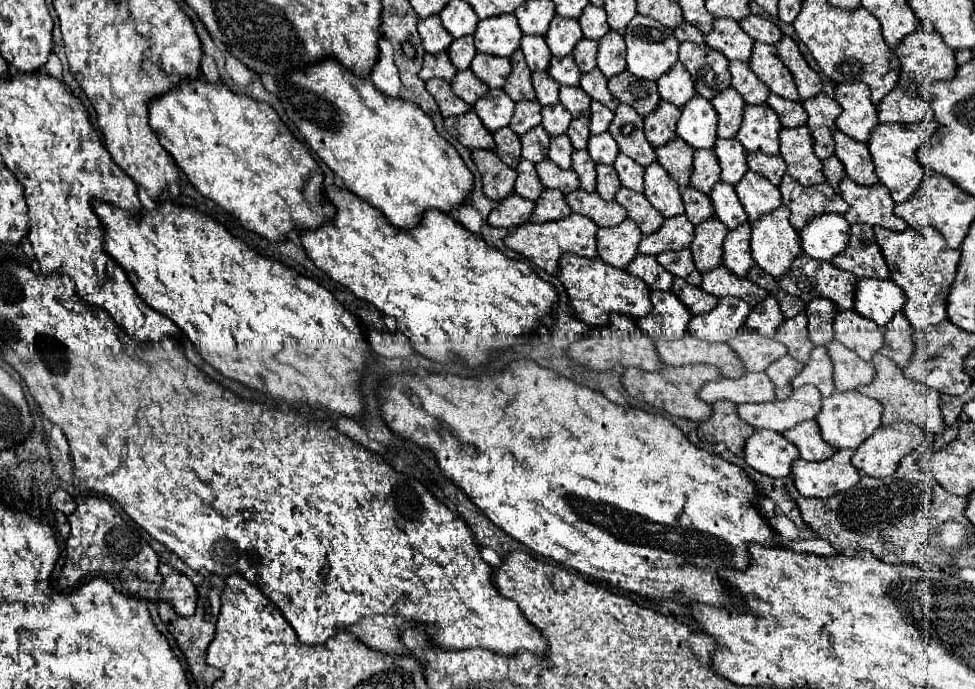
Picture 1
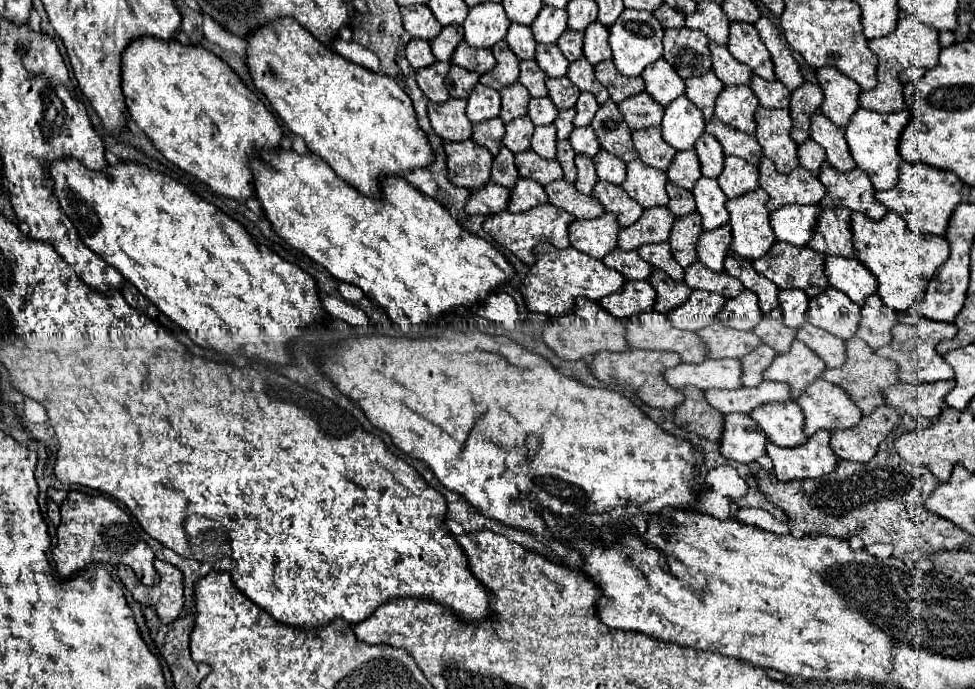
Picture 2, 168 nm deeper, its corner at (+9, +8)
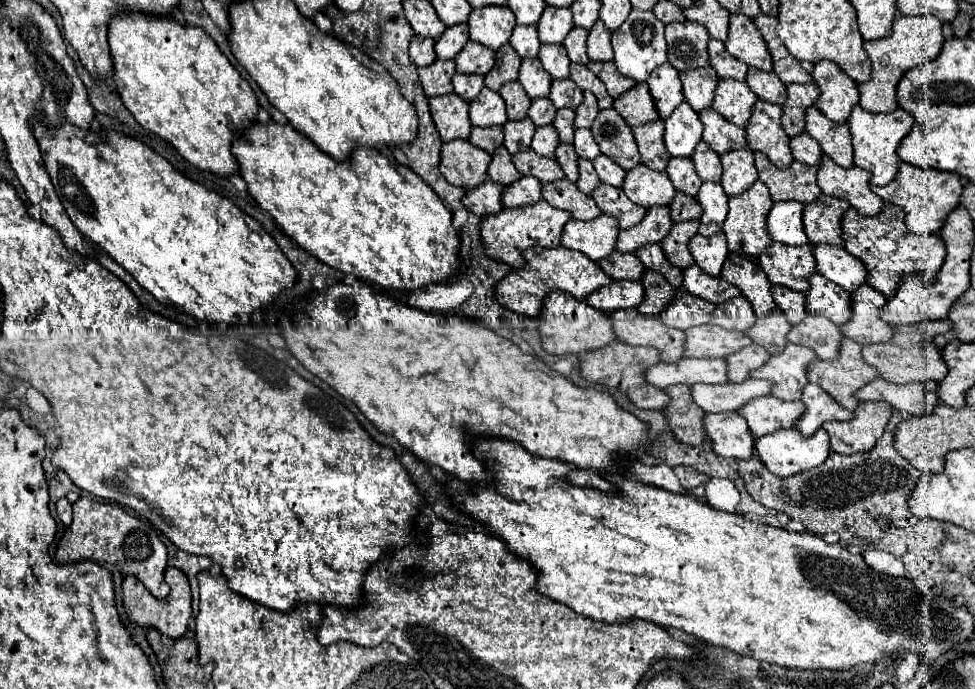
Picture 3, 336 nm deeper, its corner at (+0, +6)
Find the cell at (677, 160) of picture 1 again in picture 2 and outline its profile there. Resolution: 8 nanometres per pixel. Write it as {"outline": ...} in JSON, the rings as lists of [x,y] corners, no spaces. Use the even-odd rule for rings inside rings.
{"outline":[[[653,126],[653,128],[643,128],[633,132],[633,144],[639,152],[639,158],[659,170],[667,170],[677,154],[677,150],[673,150],[673,146],[663,142],[661,136],[661,126]]]}

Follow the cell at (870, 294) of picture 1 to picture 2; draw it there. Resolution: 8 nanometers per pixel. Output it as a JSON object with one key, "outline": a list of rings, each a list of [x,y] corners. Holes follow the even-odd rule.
{"outline":[[[825,258],[825,274],[829,284],[847,294],[857,306],[863,306],[869,294],[877,294],[877,278],[857,258]]]}

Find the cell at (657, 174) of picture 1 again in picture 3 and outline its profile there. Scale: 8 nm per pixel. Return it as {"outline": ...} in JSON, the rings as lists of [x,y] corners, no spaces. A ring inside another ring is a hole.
{"outline":[[[638,164],[626,172],[622,190],[634,204],[640,204],[644,208],[650,208],[656,204],[668,206],[676,194],[676,188],[672,186],[666,172],[650,170],[644,164]]]}

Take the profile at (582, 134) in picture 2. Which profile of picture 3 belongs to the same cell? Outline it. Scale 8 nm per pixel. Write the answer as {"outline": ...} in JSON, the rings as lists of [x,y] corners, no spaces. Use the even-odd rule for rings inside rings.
{"outline":[[[576,130],[574,132],[574,148],[576,148],[576,154],[586,160],[594,160],[600,154],[600,148],[594,142],[590,130]]]}

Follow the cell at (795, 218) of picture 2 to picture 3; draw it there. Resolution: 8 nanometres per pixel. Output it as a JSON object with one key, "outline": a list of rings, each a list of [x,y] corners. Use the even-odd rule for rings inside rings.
{"outline":[[[774,202],[766,216],[766,228],[774,242],[788,246],[808,244],[808,236],[802,228],[802,204],[800,202]]]}

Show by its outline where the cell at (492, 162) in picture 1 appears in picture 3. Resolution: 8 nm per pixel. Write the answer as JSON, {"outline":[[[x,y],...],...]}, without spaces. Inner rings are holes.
{"outline":[[[452,140],[452,142],[446,142],[446,144],[442,146],[442,152],[440,152],[440,172],[442,172],[442,176],[444,176],[450,184],[460,186],[460,188],[464,188],[464,190],[470,190],[470,188],[482,184],[482,182],[488,178],[486,170],[488,170],[490,160],[492,160],[492,158],[490,158],[488,152],[472,146],[468,140]]]}

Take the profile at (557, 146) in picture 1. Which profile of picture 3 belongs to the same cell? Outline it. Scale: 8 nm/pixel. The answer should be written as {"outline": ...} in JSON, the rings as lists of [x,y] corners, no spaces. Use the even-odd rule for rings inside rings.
{"outline":[[[550,124],[550,126],[542,126],[542,128],[536,128],[534,132],[534,138],[532,138],[532,150],[544,158],[554,158],[554,150],[558,146],[558,132],[556,128]]]}

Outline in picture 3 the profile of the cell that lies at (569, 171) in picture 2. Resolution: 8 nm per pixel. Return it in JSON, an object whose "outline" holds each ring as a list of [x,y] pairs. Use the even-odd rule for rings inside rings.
{"outline":[[[560,144],[556,148],[556,162],[562,166],[566,178],[570,182],[576,182],[578,180],[578,154],[574,152],[574,146],[572,144]]]}

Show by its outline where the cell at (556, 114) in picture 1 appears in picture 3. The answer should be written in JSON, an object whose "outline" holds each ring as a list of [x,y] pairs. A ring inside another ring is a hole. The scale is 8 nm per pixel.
{"outline":[[[534,98],[528,108],[528,118],[534,122],[534,126],[546,126],[552,124],[556,116],[556,108],[548,98]]]}

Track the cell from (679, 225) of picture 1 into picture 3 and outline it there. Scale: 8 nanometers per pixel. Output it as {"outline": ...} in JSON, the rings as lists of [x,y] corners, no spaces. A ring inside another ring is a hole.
{"outline":[[[668,206],[648,208],[648,212],[640,224],[620,230],[618,240],[616,240],[616,250],[618,252],[636,252],[644,244],[662,242],[662,238],[670,232],[670,228],[672,228],[672,220],[670,220]]]}

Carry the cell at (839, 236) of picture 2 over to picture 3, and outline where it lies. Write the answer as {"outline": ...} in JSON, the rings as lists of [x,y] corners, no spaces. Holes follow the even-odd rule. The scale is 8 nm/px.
{"outline":[[[820,194],[816,202],[804,204],[804,230],[812,244],[834,244],[842,246],[842,214],[850,204],[834,196]]]}

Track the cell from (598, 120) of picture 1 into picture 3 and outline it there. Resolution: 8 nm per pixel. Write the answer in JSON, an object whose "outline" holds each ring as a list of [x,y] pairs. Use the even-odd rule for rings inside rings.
{"outline":[[[584,92],[584,100],[582,104],[576,108],[576,120],[574,126],[576,128],[590,128],[594,118],[598,114],[598,106],[596,106],[596,96],[592,92]]]}

